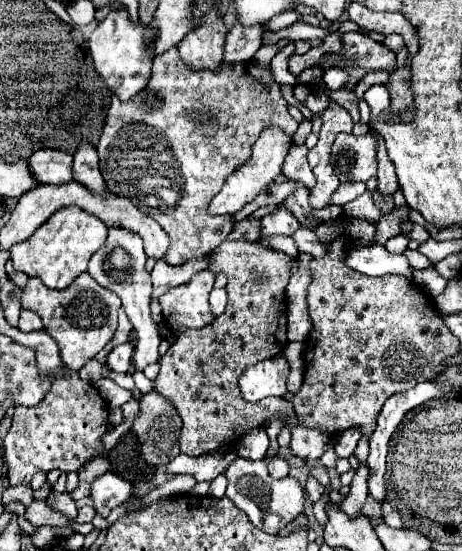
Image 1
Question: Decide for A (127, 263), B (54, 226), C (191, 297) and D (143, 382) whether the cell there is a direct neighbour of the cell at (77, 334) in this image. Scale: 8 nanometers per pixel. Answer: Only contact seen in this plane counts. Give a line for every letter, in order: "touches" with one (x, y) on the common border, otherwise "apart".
A: touches (105, 288)
B: touches (57, 289)
C: apart
D: apart

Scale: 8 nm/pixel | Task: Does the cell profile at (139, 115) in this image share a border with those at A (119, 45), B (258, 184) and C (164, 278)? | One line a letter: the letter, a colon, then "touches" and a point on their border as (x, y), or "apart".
A: touches (140, 90)
B: touches (241, 164)
C: touches (187, 261)

